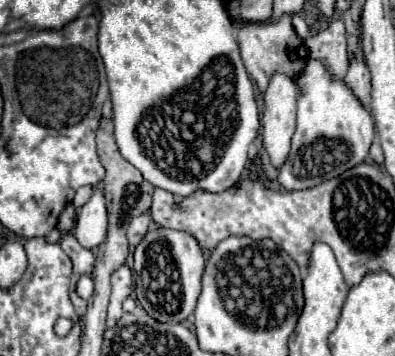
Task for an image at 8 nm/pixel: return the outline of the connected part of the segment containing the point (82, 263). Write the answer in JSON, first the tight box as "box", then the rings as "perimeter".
{"box":[60,233,95,292],"perimeter":[[[71,233],[62,239],[60,246],[69,255],[73,263],[71,275],[73,290],[70,291],[74,292],[76,282],[82,275],[91,276],[95,256],[90,250],[84,249]]]}

